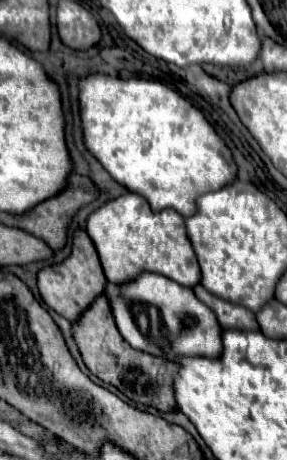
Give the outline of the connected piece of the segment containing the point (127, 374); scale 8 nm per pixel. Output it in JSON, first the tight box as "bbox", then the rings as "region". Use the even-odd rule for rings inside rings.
{"bbox":[73,295,179,413],"region":[[[105,295],[97,297],[97,301],[89,307],[89,311],[83,313],[83,317],[73,325],[73,333],[81,349],[83,361],[93,375],[97,375],[105,383],[115,385],[121,393],[125,393],[135,403],[151,405],[161,413],[177,411],[173,381],[177,377],[179,365],[133,349],[117,331],[117,325],[113,323],[113,313],[109,311],[109,301],[105,299]]]}

